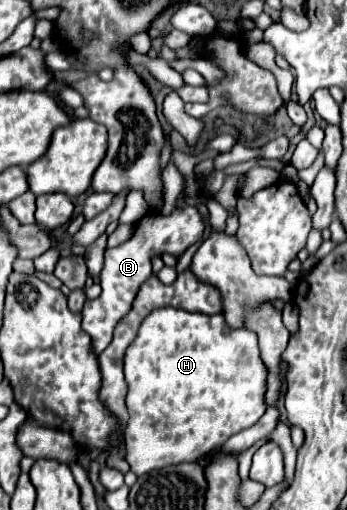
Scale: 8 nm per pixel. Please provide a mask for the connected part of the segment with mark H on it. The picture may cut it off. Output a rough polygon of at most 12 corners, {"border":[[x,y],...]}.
{"border":[[152,310],[126,462],[194,462],[268,410],[252,330]]}

